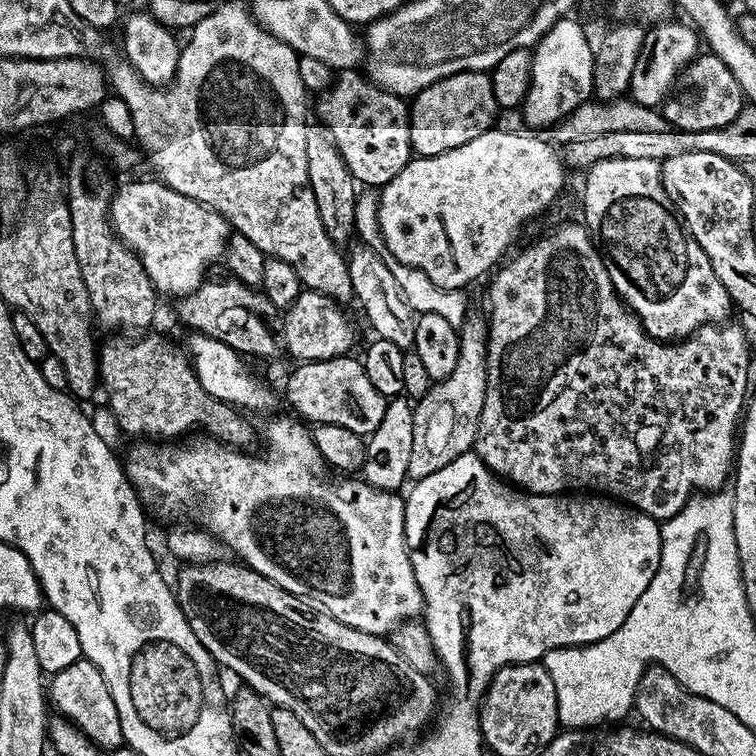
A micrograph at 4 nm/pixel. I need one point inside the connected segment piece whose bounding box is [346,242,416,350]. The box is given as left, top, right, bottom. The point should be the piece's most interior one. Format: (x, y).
(373, 286)

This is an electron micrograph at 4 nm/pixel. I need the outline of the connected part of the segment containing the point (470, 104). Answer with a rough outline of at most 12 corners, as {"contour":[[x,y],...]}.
{"contour":[[488,72],[443,76],[411,97],[416,156],[497,123]]}

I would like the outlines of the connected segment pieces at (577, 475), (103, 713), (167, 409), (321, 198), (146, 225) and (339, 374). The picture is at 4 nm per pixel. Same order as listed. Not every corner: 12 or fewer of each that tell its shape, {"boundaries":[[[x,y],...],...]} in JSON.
{"boundaries":[[[580,222],[491,277],[476,455],[658,522],[723,489],[747,334],[655,340]],[[81,658],[51,677],[50,704],[93,744],[124,744],[102,674]],[[113,335],[97,371],[126,435],[172,442],[195,424],[251,449],[252,424],[208,396],[160,336]],[[319,122],[306,130],[306,170],[326,234],[356,231],[358,181]],[[159,178],[113,191],[116,237],[157,293],[189,296],[228,220]],[[351,355],[297,363],[288,400],[309,425],[367,438],[388,400]]]}

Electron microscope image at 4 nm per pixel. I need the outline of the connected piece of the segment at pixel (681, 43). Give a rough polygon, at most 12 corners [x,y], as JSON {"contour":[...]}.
{"contour":[[691,24],[645,31],[628,92],[663,105],[702,41]]}

